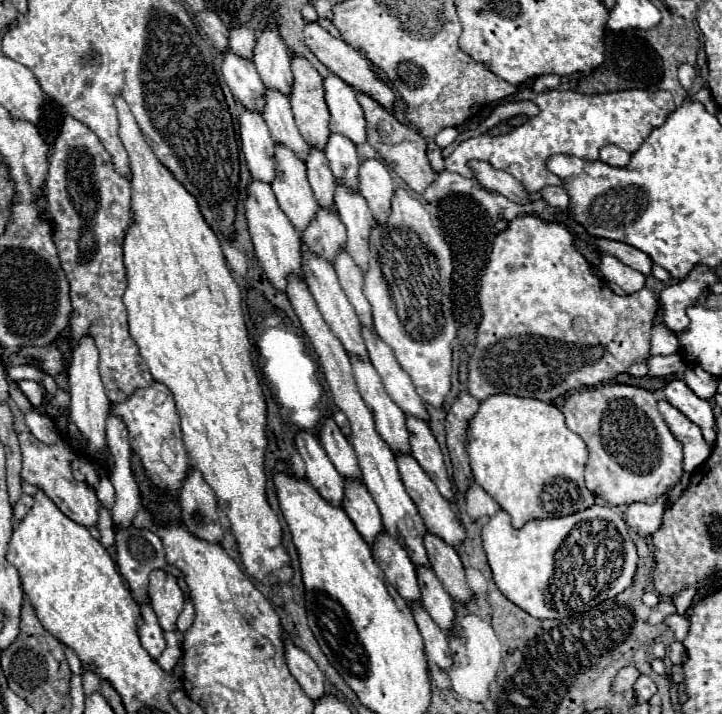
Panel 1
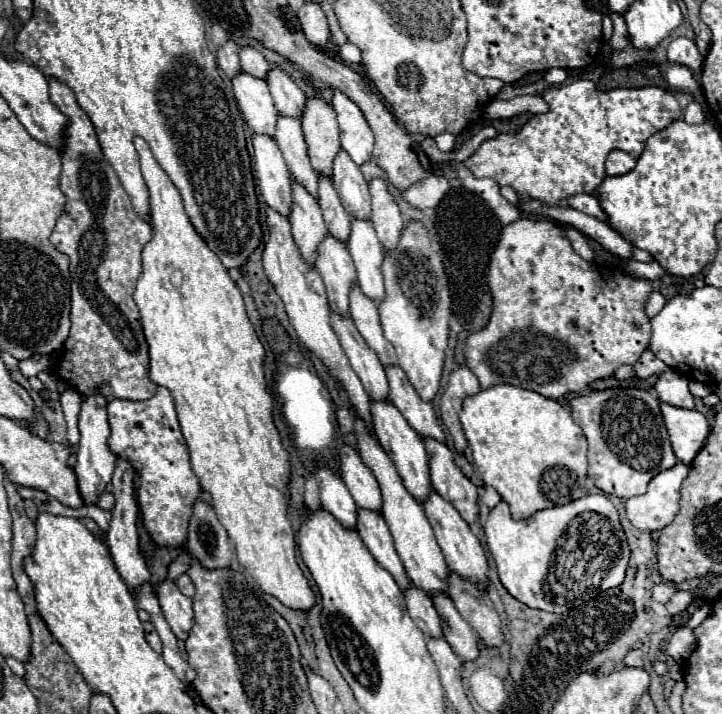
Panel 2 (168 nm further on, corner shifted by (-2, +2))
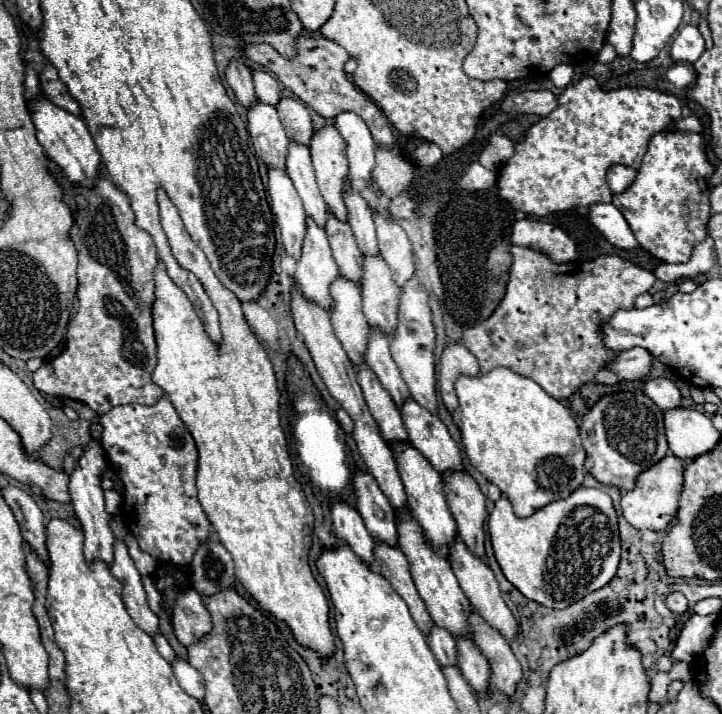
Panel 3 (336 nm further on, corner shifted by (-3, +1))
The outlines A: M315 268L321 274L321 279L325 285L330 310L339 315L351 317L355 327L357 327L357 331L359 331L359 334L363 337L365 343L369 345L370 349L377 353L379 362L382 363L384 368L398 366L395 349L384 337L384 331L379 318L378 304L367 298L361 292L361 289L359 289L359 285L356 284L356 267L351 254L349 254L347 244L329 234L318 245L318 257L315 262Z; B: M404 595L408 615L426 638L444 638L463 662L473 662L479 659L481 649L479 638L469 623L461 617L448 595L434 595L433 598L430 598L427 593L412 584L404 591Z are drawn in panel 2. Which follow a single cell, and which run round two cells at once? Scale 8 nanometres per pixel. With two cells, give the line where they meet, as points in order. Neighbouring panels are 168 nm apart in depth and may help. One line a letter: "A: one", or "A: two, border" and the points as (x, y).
A: two, border (355, 283), (349, 290), (348, 315)
B: two, border (432, 598), (431, 601), (440, 618), (442, 635), (444, 637)

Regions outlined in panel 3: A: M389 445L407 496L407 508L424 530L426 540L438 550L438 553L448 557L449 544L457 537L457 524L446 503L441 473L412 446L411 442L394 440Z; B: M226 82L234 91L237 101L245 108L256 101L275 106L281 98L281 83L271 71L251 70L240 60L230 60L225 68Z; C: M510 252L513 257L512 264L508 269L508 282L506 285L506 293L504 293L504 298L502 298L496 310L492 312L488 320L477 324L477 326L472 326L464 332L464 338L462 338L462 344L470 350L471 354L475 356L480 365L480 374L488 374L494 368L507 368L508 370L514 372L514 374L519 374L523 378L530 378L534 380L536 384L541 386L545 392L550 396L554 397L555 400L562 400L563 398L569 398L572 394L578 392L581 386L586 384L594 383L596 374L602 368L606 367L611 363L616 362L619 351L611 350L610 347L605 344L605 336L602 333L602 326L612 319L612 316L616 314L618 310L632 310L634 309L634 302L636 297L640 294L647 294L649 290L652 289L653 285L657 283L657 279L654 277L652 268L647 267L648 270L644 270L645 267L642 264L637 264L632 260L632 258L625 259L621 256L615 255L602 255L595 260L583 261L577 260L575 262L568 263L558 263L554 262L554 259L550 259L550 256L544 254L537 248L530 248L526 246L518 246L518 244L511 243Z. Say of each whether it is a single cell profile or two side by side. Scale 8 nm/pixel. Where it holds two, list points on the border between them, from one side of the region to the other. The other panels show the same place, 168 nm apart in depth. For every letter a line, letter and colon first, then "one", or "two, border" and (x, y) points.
A: one
B: two, border (251, 70), (251, 79), (257, 100)
C: one

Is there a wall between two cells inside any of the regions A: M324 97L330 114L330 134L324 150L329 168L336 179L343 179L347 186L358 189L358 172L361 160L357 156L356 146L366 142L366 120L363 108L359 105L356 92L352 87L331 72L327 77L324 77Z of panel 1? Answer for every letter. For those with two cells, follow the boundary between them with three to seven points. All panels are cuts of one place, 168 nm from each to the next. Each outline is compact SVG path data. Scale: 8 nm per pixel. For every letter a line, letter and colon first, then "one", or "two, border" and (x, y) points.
A: two, border (330, 132), (344, 134), (357, 144)

